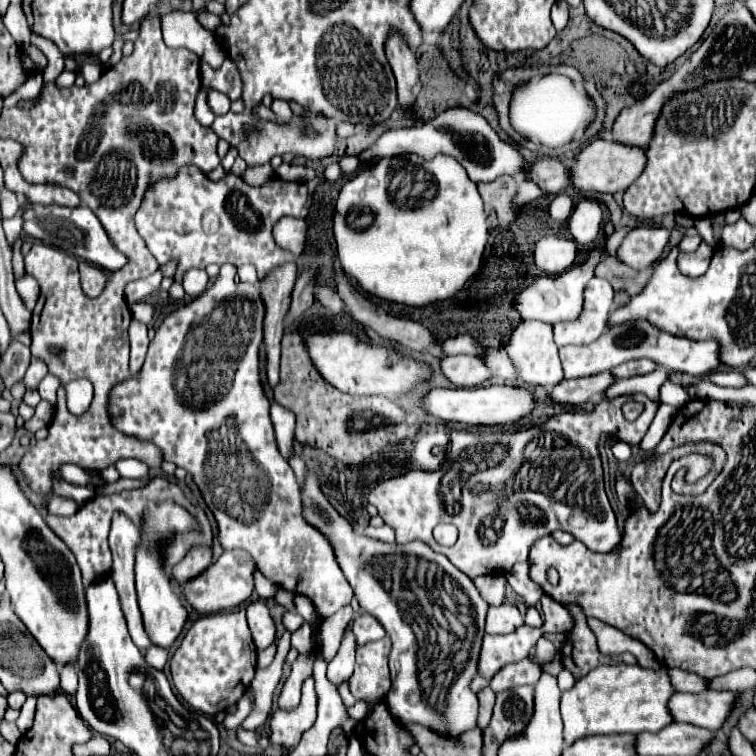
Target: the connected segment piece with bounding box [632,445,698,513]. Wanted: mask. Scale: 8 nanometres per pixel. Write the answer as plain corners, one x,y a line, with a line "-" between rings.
680,445
680,447
672,449
672,451
668,451
666,455
658,457
650,467
646,467
644,463
636,465
636,471
632,473
632,485
634,485
636,493
640,495
640,499
646,505
648,511
652,511
652,513
658,511
658,505
660,505
660,483
662,483
662,477
666,473
668,465
674,459
678,459
678,457
682,457
686,453
692,453
696,449
698,449
698,445
694,445
694,447
692,445

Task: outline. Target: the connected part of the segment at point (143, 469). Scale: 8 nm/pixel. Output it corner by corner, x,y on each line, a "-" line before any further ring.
120,459
116,463
116,469
120,471
122,477
130,477
130,479
146,477
146,473
148,473
148,465
138,459

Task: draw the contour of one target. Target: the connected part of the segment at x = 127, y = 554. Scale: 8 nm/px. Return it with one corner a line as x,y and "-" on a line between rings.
116,513
112,519
112,529
110,529
110,549
114,555
114,565
112,565
112,581
116,585
118,591
118,599
120,599
120,607
124,611
126,617
126,625
130,631
130,637
134,641
134,645
144,653
150,647
148,635
144,633
142,627
142,617
140,617
140,609
136,603
136,589
134,589
134,547
138,543
138,529
128,521
128,517
124,517
122,513

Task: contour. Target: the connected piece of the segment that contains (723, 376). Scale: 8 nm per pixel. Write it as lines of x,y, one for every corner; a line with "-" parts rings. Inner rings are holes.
738,369
712,371
706,375
706,379
710,379
716,385
722,385
722,387
744,387
746,385
746,381
744,381
744,377
740,377

